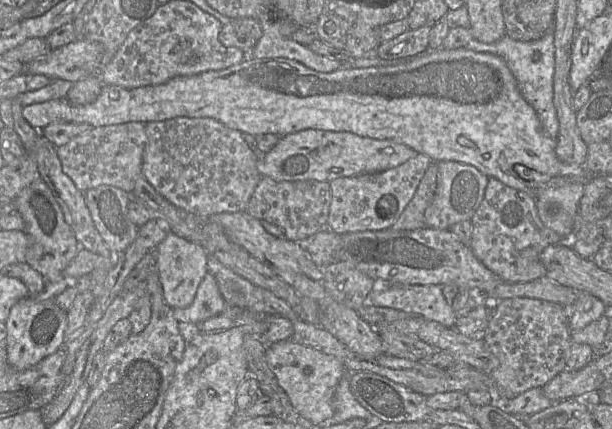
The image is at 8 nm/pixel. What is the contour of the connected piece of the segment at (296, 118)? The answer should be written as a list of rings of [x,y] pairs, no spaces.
[[[466,47],[456,49],[428,49],[415,57],[409,57],[406,61],[381,67],[369,68],[348,68],[338,69],[334,72],[324,73],[317,72],[306,67],[298,61],[289,58],[263,58],[256,59],[250,56],[239,64],[222,70],[210,70],[195,75],[176,76],[163,84],[144,86],[133,89],[126,89],[119,86],[103,85],[102,90],[95,102],[87,105],[74,105],[68,100],[50,100],[43,103],[30,104],[23,107],[23,116],[28,123],[37,130],[42,130],[54,122],[73,122],[87,123],[93,127],[110,126],[128,122],[140,122],[145,125],[151,122],[170,120],[176,117],[189,118],[213,118],[226,127],[247,133],[252,136],[260,134],[275,134],[279,137],[295,133],[305,129],[319,129],[334,132],[351,132],[362,137],[368,137],[378,140],[392,140],[409,146],[418,154],[428,156],[432,161],[455,161],[477,168],[481,173],[488,177],[493,177],[505,185],[533,193],[550,179],[557,176],[573,178],[585,183],[589,180],[589,172],[584,165],[567,164],[562,162],[556,155],[557,138],[548,136],[542,129],[540,119],[534,108],[523,98],[515,77],[510,71],[505,61],[497,55],[491,53],[475,52]]]

